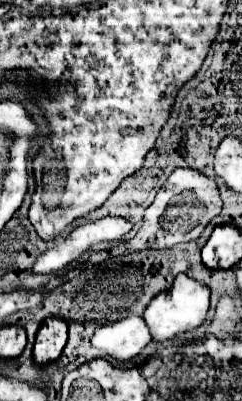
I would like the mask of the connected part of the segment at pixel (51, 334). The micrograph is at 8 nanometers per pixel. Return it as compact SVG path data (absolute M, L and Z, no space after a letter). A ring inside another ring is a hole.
M49 317L37 331L37 341L33 347L33 361L37 365L47 365L57 361L67 343L67 323L59 317Z

